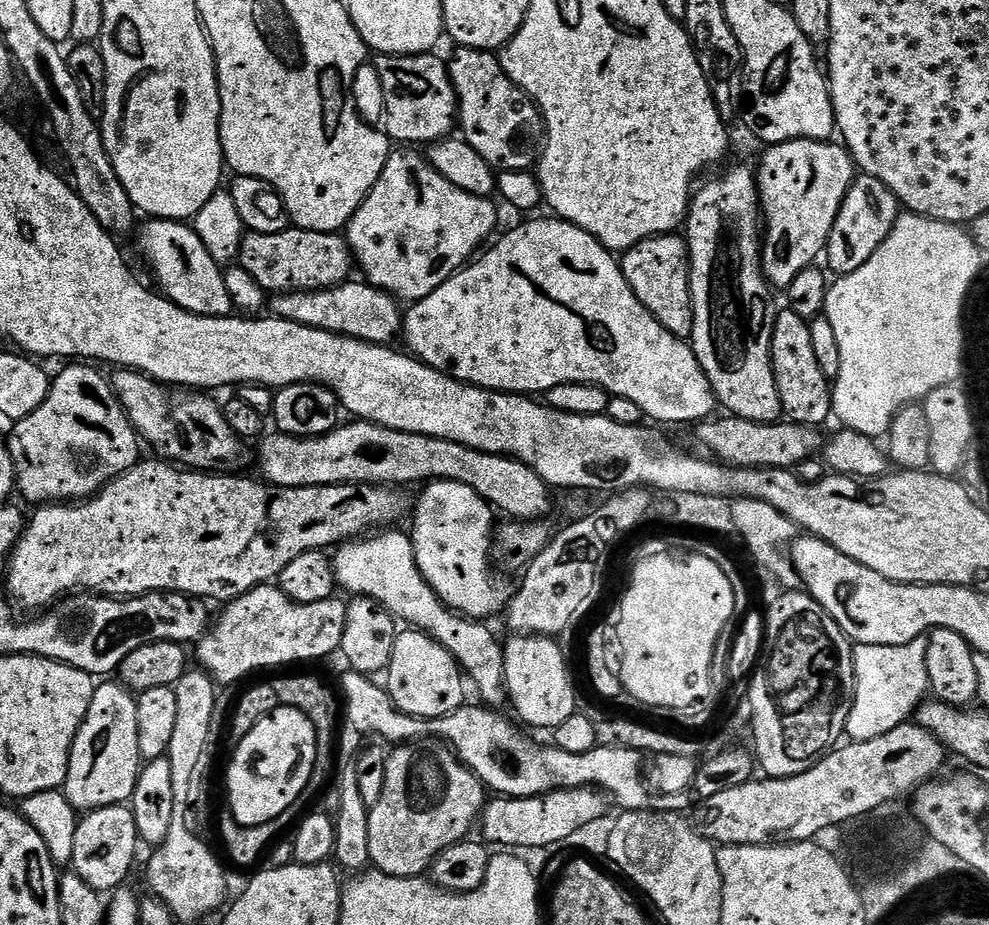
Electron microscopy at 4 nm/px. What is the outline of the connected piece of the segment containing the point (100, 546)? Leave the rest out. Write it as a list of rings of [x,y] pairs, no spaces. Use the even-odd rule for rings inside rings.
[[[159,458],[141,459],[133,468],[126,470],[120,476],[115,476],[109,484],[94,496],[79,502],[44,502],[33,516],[27,517],[24,530],[20,533],[20,540],[12,549],[6,569],[8,575],[7,595],[17,605],[32,610],[44,610],[57,603],[61,598],[83,590],[88,594],[99,594],[113,598],[127,598],[129,596],[144,596],[147,592],[183,592],[186,596],[203,598],[205,601],[220,600],[227,602],[236,600],[242,594],[254,590],[260,584],[275,581],[303,552],[319,552],[351,542],[363,537],[369,530],[384,530],[395,520],[404,516],[404,500],[399,496],[397,489],[392,486],[378,484],[323,484],[322,486],[306,486],[305,488],[278,488],[274,484],[261,482],[259,479],[247,480],[244,474],[217,474],[215,472],[198,472],[185,470],[171,462]]]

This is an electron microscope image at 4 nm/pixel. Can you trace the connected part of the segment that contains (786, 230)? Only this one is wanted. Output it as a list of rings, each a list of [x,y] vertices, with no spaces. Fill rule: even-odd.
[[[787,140],[781,144],[773,144],[763,149],[764,157],[758,163],[758,171],[756,174],[756,188],[760,191],[760,210],[762,213],[762,263],[764,265],[764,276],[772,285],[773,289],[786,290],[790,286],[790,282],[794,282],[794,278],[798,278],[798,274],[802,274],[802,270],[813,267],[817,263],[816,260],[825,255],[828,239],[830,238],[830,230],[834,226],[834,218],[838,218],[838,210],[842,206],[842,202],[846,198],[846,194],[850,190],[852,181],[858,175],[856,163],[852,160],[851,154],[843,143],[829,142],[827,140]]]

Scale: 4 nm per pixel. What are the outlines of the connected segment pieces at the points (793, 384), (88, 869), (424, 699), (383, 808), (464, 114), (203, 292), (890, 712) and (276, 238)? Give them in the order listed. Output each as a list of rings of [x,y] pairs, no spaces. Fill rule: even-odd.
[[[791,310],[777,311],[772,335],[772,369],[778,386],[784,416],[791,423],[821,426],[833,415],[830,381],[818,366],[818,357],[810,339],[808,321]]]
[[[115,804],[81,815],[74,834],[71,871],[95,892],[111,894],[131,874],[132,867],[136,864],[136,848],[139,844],[140,835],[134,826],[131,807]]]
[[[401,629],[395,638],[391,662],[386,669],[384,686],[392,703],[408,716],[432,719],[463,707],[463,673],[455,659],[435,639],[419,629]]]
[[[418,740],[395,745],[388,752],[386,787],[388,790],[382,790],[382,798],[378,798],[368,817],[370,861],[375,871],[385,872],[388,876],[423,877],[431,869],[438,853],[446,850],[451,844],[457,844],[465,839],[471,833],[468,832],[471,828],[473,831],[486,803],[486,789],[480,783],[480,779],[457,758],[447,744],[434,740]],[[422,788],[424,788],[424,808],[422,804],[416,804],[416,800],[420,802],[416,792]]]
[[[480,48],[455,49],[452,60],[447,61],[448,76],[452,80],[452,85],[456,91],[456,103],[458,105],[458,128],[462,133],[462,139],[486,162],[491,164],[493,169],[503,171],[528,170],[537,163],[542,151],[542,141],[546,135],[544,118],[540,114],[540,109],[518,85],[514,83],[504,72],[499,59],[492,52],[484,52]]]
[[[148,218],[139,225],[139,232],[140,252],[148,259],[163,295],[182,310],[199,316],[233,315],[232,299],[224,285],[225,273],[221,265],[210,258],[210,250],[202,246],[202,238],[198,238],[191,223]]]
[[[927,635],[919,636],[903,646],[870,646],[856,644],[852,649],[855,686],[844,724],[853,743],[870,741],[894,730],[911,719],[929,693],[926,671]]]
[[[290,226],[278,234],[245,231],[240,243],[239,267],[254,277],[265,293],[317,292],[345,283],[354,272],[352,252],[347,239],[334,232],[311,232]]]

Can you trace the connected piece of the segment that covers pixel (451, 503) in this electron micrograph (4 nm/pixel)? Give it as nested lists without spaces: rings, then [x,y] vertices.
[[[453,480],[431,481],[424,490],[410,527],[412,549],[422,578],[426,578],[436,597],[446,607],[462,616],[483,621],[488,618],[484,616],[494,615],[499,608],[500,611],[507,609],[514,588],[508,585],[507,575],[492,572],[492,505],[470,490],[470,486],[462,486],[462,482]]]

